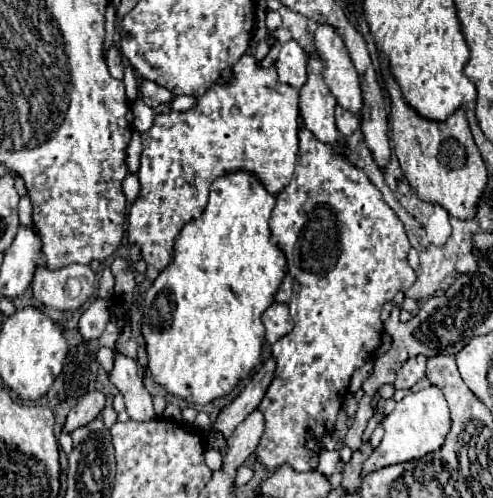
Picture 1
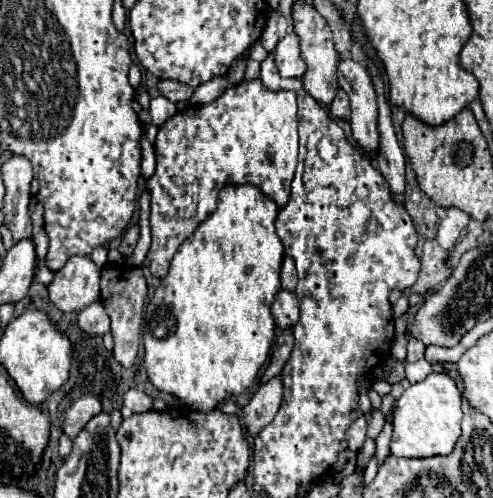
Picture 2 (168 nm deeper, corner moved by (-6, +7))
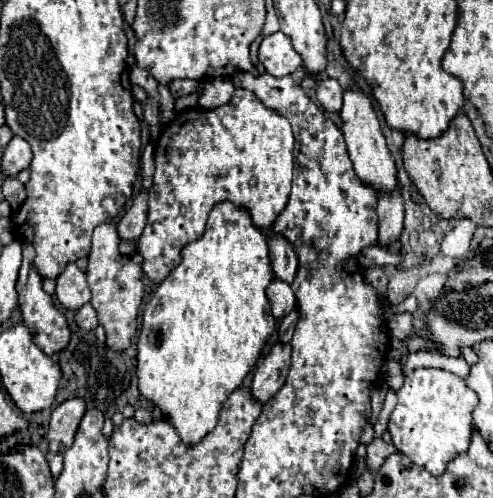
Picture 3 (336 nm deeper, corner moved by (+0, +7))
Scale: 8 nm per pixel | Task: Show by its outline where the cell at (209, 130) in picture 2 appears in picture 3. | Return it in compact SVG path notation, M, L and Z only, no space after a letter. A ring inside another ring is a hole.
M237 88L231 102L205 110L205 108L189 108L175 116L171 126L165 126L161 138L155 146L155 176L153 190L149 192L149 212L147 226L137 240L137 250L143 256L143 272L145 276L159 284L163 282L171 270L181 260L181 250L203 236L207 216L211 208L219 202L233 202L239 208L245 208L251 214L251 220L257 228L269 228L279 212L285 208L289 192L291 192L291 172L293 172L293 132L289 120L279 116L277 112L265 108L261 100L249 90Z

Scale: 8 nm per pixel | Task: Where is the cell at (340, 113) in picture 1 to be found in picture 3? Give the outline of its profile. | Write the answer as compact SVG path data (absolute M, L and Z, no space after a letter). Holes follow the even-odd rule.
M325 78L317 86L317 100L327 112L339 112L343 104L343 88L337 80Z

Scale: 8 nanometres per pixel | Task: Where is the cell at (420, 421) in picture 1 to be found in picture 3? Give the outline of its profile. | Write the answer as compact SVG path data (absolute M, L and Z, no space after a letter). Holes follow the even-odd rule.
M415 368L407 374L403 388L397 392L397 406L389 418L389 432L395 448L409 456L413 464L425 468L433 476L441 476L447 464L467 452L473 420L471 412L477 406L477 394L453 372L439 368Z

